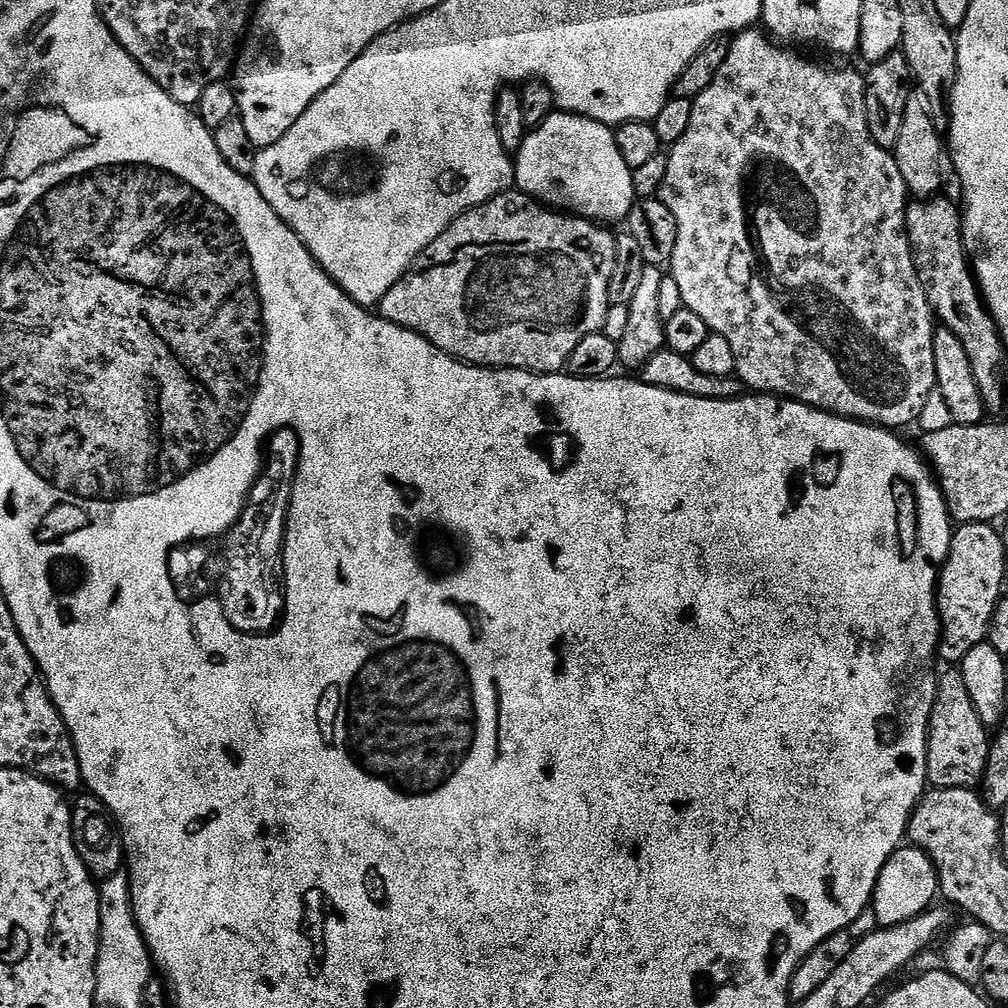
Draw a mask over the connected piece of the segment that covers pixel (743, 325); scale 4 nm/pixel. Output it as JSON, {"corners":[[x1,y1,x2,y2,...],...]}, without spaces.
{"corners":[[749,26,731,37,732,45,730,46,730,54,726,54,726,62,722,62,718,75,714,77,714,82,710,82,710,86,706,86,706,90,702,90,702,94,698,94,692,101,690,126,686,126,686,134,682,134,682,138,678,138,678,142,671,145,670,151,667,153,666,182,662,182,658,198,670,209,670,214,674,214,674,222,678,222,678,242,674,242,670,274,674,278,674,282,678,282,678,294,682,294,684,307,694,310,694,314,698,314,698,318,702,318,702,322,706,322,709,333,726,338,726,342,730,342,730,350,734,350,736,376,745,389,756,394,771,394,786,400,796,400,799,404,808,404,811,408,821,408,823,412,833,412,835,416,846,416,849,420,863,420,889,430,900,430,903,424,915,425,919,421,921,410,924,409,924,401,936,388,932,343,937,327,934,325,932,307,926,298,926,290,922,290,922,282,916,273,908,241,906,210,910,203,910,193,906,182,902,182,902,174,898,170,895,155,889,149,878,146,878,142,874,142,868,129,864,76,861,73,856,73,852,68,815,68,814,65,807,64,796,53,799,51,788,46,781,46,767,31,757,28]]}

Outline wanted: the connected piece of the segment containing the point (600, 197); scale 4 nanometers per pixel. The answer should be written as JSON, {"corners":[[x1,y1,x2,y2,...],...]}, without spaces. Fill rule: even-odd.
{"corners":[[552,111,540,125,525,136,519,152,515,153,515,187,541,204,565,214,582,216,605,226,612,226,615,220,627,221,630,210,637,202,634,190,633,168,626,166,622,150,616,145,615,131,602,122,594,122,573,112]]}

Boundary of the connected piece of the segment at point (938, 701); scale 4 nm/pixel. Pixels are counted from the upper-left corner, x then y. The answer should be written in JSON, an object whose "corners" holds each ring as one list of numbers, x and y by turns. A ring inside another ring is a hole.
{"corners":[[952,666,944,671,939,673,936,681,936,697,928,719,928,784,932,788,975,789,983,781,988,765,990,728,978,718,978,710,974,710,974,702,970,702,966,678,962,678,959,667]]}

